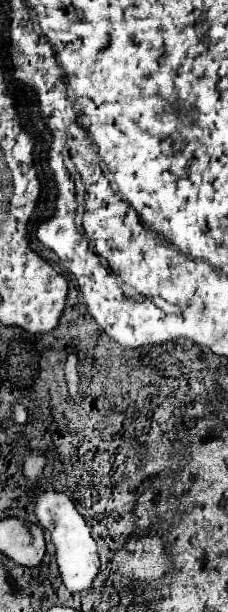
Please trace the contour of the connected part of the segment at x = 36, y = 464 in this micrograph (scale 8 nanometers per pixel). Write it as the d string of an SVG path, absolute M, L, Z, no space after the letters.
M34 451L26 461L24 461L24 473L28 477L28 483L38 483L42 489L42 495L36 499L36 507L34 507L34 515L38 519L38 523L50 531L52 543L56 547L56 561L58 561L58 569L60 569L60 577L62 583L68 591L72 593L84 593L92 589L92 583L96 579L96 575L100 573L100 557L98 557L98 547L96 541L90 535L90 527L86 527L82 515L76 511L74 503L70 497L66 497L64 493L56 493L40 475L42 475L42 467L46 463L46 457L38 451Z

